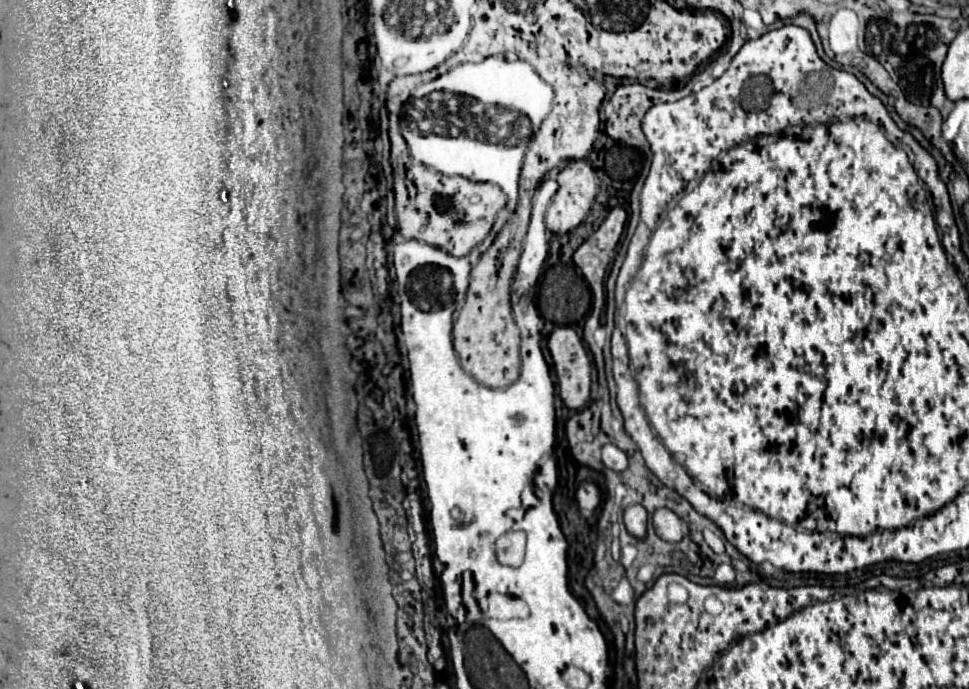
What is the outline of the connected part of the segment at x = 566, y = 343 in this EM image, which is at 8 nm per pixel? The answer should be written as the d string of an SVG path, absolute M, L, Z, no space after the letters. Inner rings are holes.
M554 327L548 349L558 377L558 391L566 407L582 409L590 397L590 359L572 327Z

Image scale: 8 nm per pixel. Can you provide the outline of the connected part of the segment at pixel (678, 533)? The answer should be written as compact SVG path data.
M656 509L654 517L652 517L652 523L654 523L654 531L660 539L664 541L682 541L684 537L684 531L682 531L682 519L672 511L672 509Z

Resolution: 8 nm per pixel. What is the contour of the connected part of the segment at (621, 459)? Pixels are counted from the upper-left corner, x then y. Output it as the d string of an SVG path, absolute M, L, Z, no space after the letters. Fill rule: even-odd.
M608 443L602 447L602 463L614 471L624 471L628 467L628 457L622 449Z

